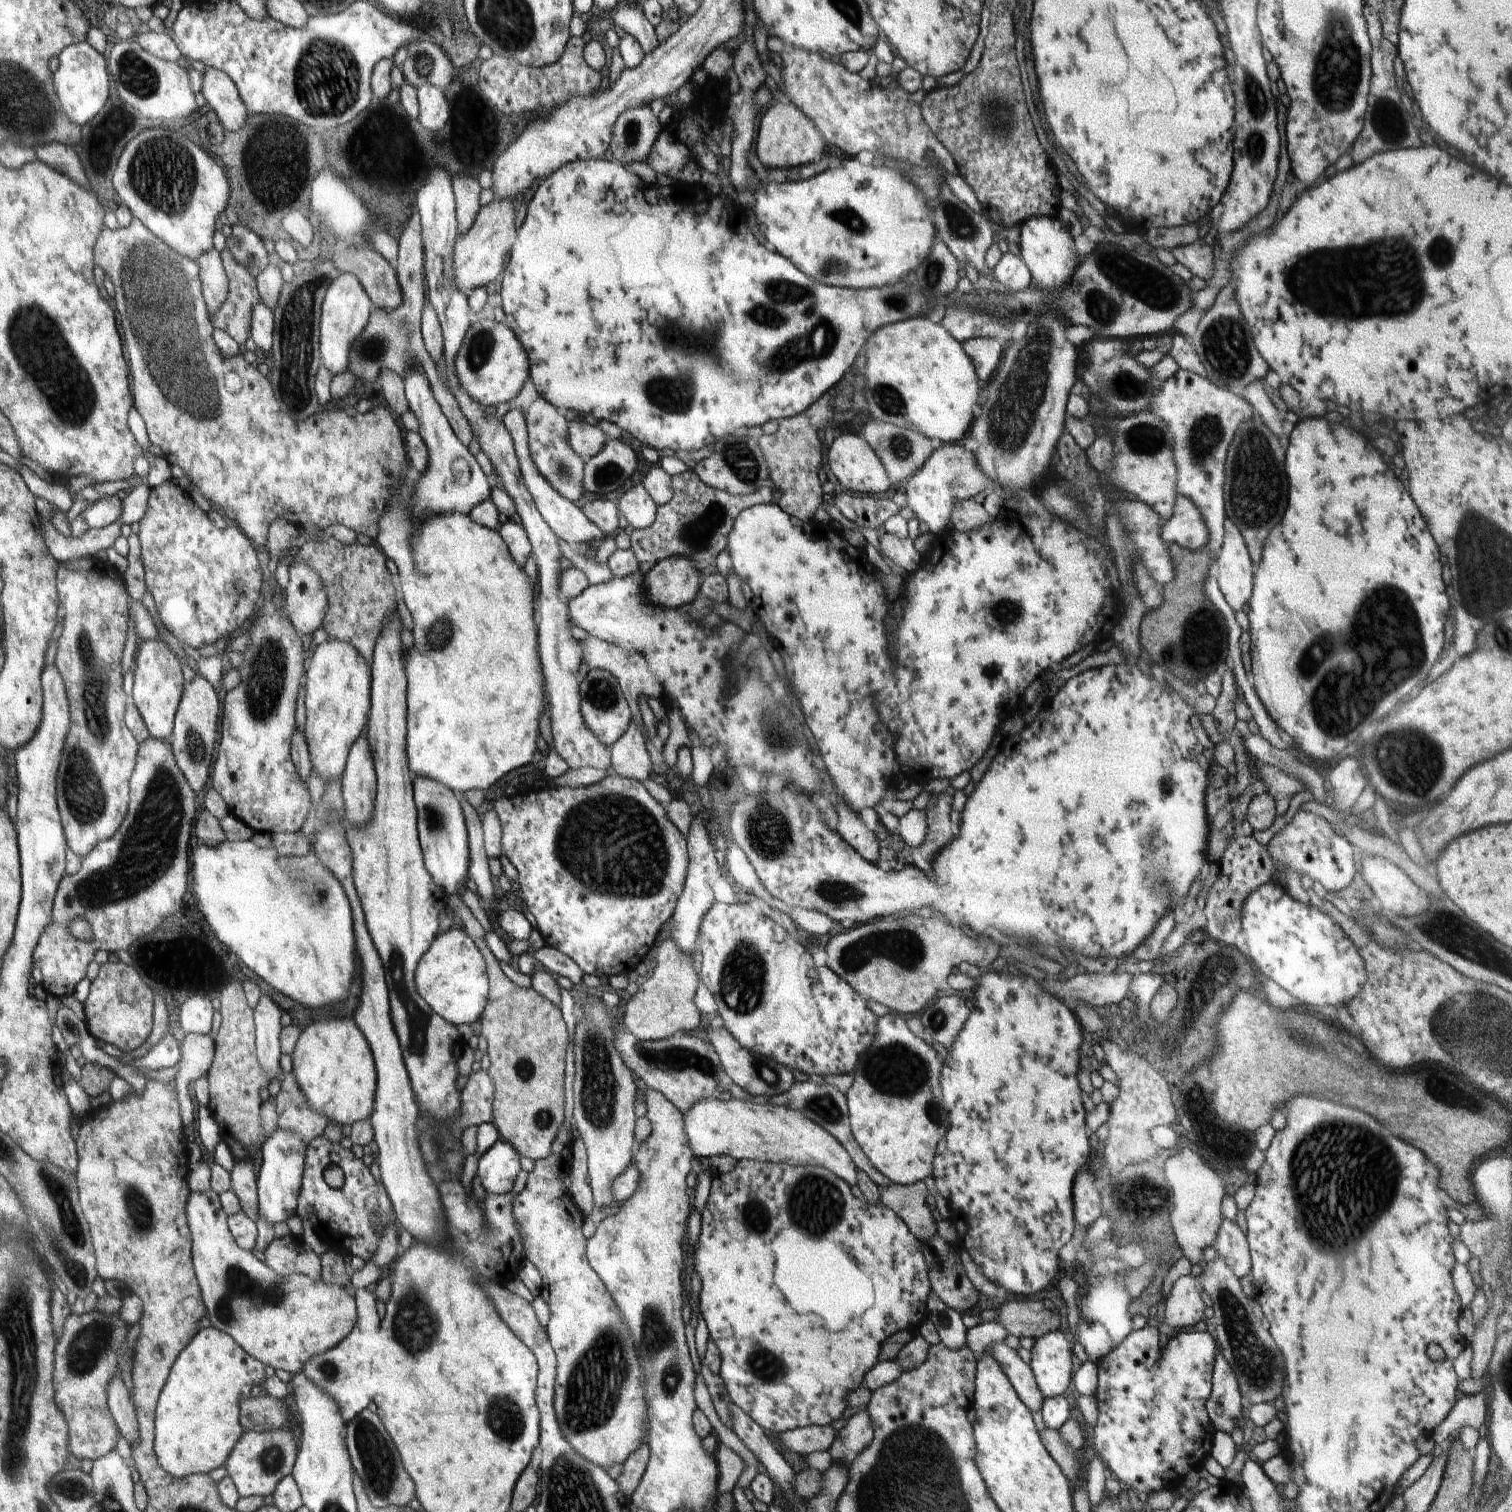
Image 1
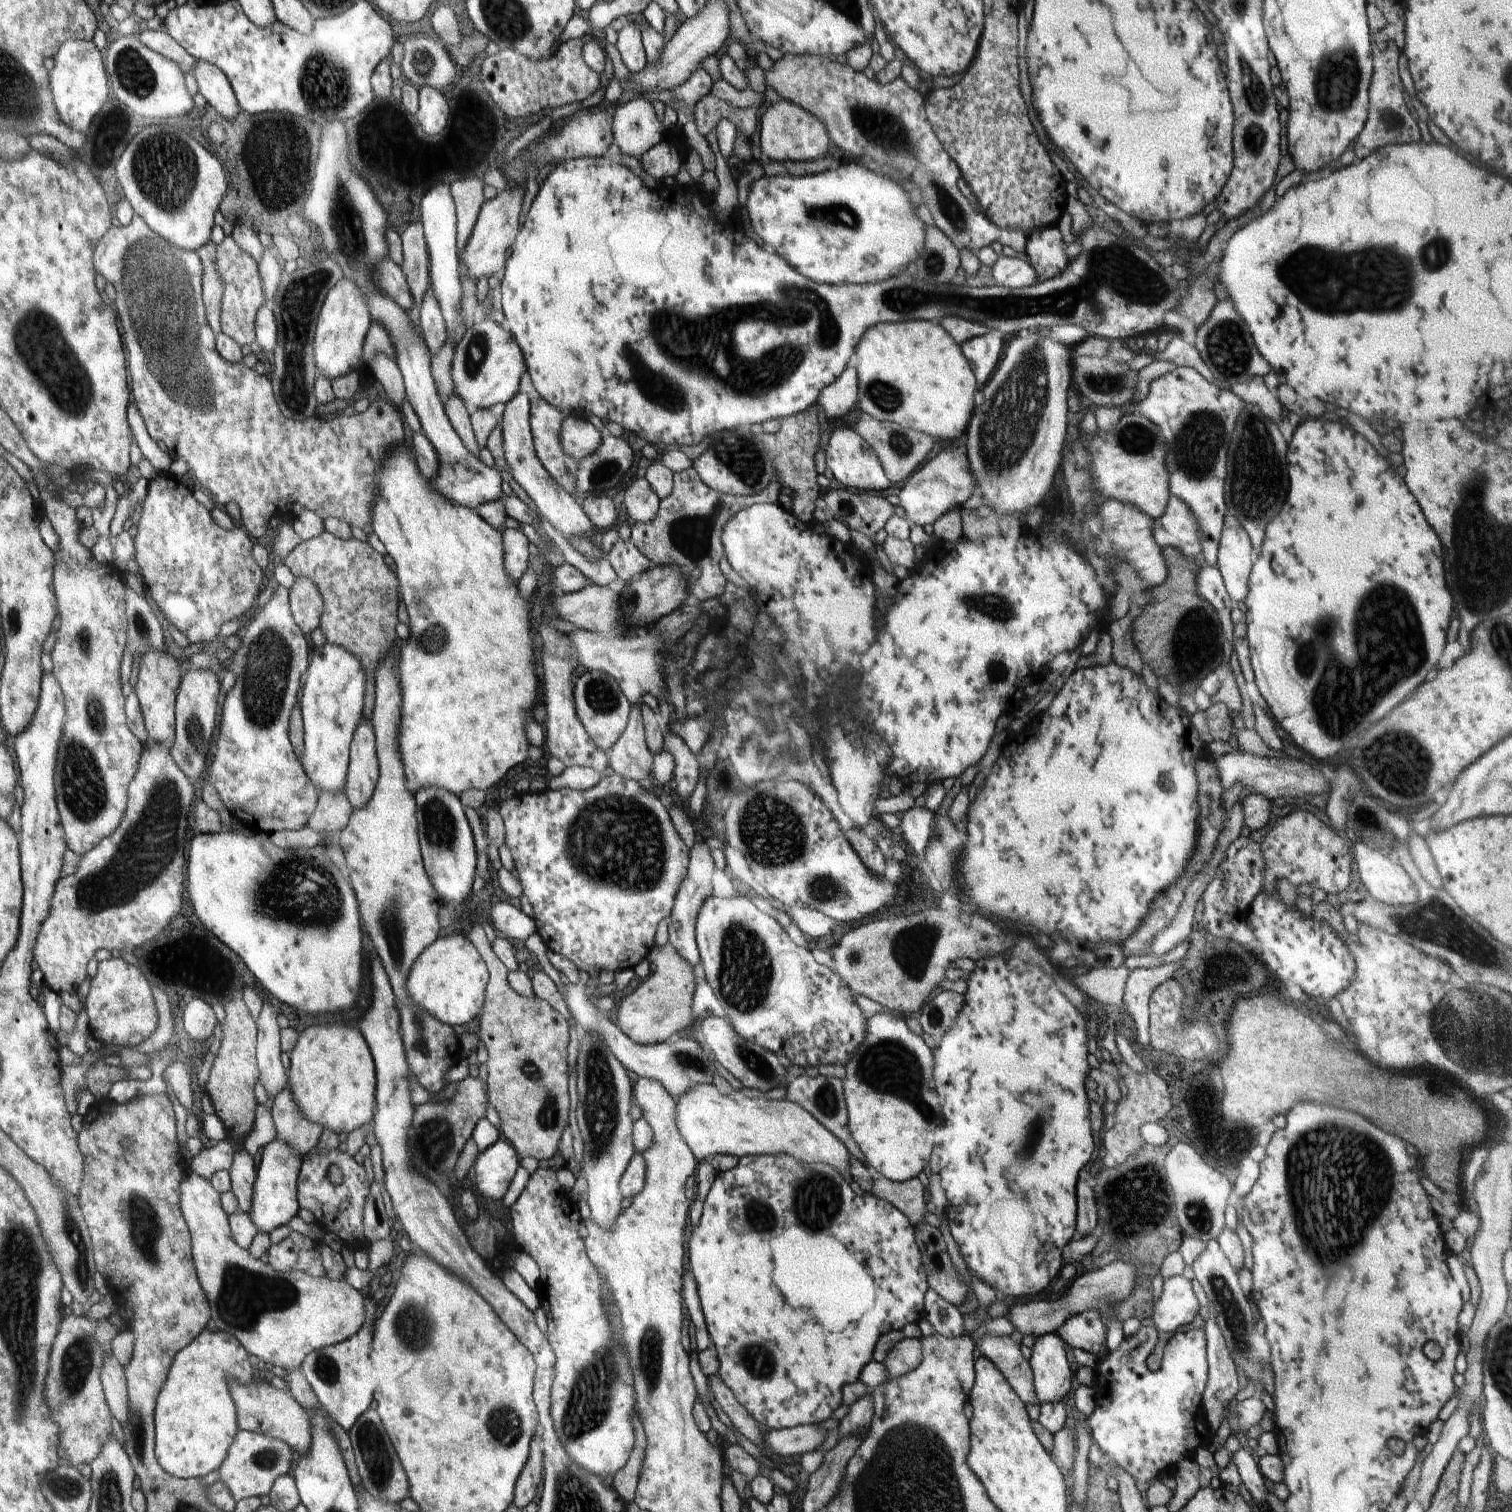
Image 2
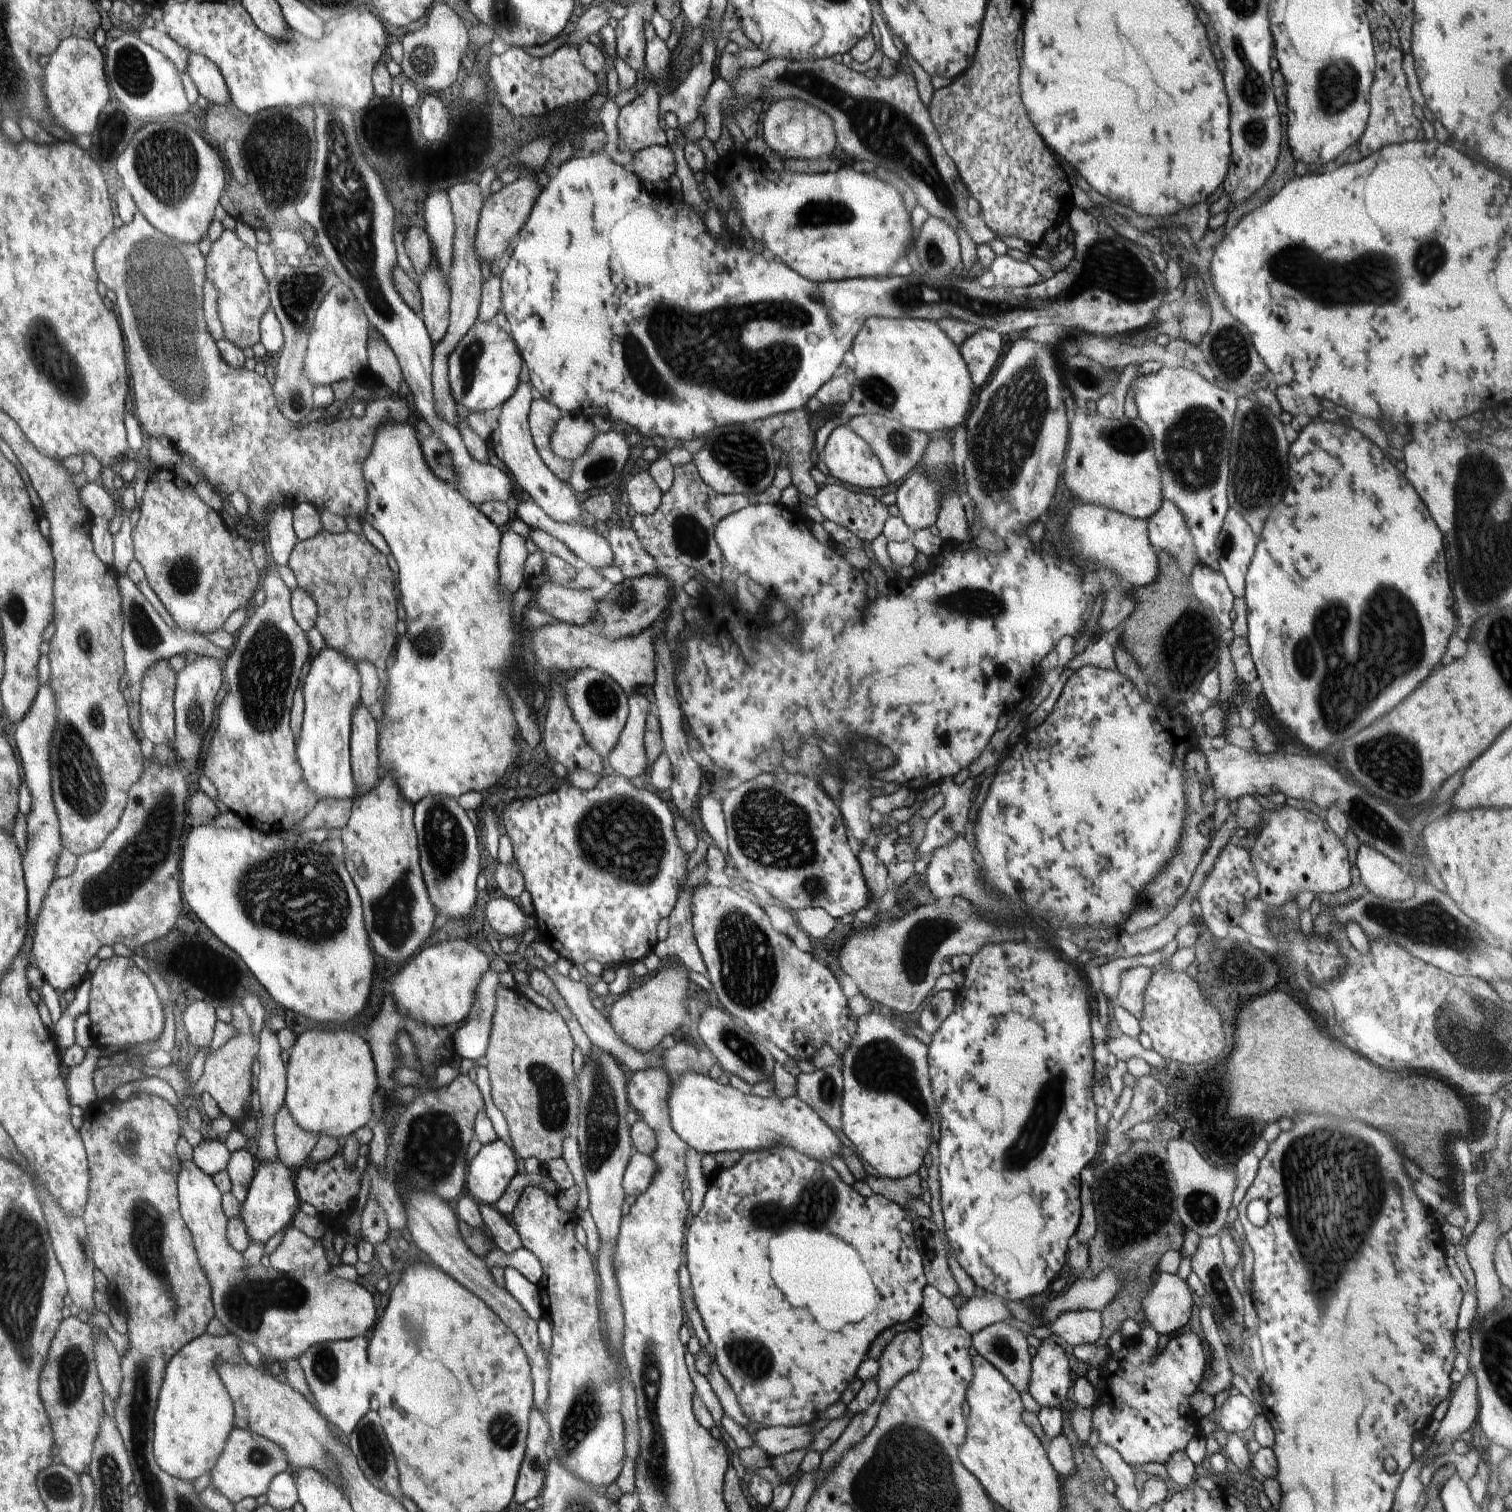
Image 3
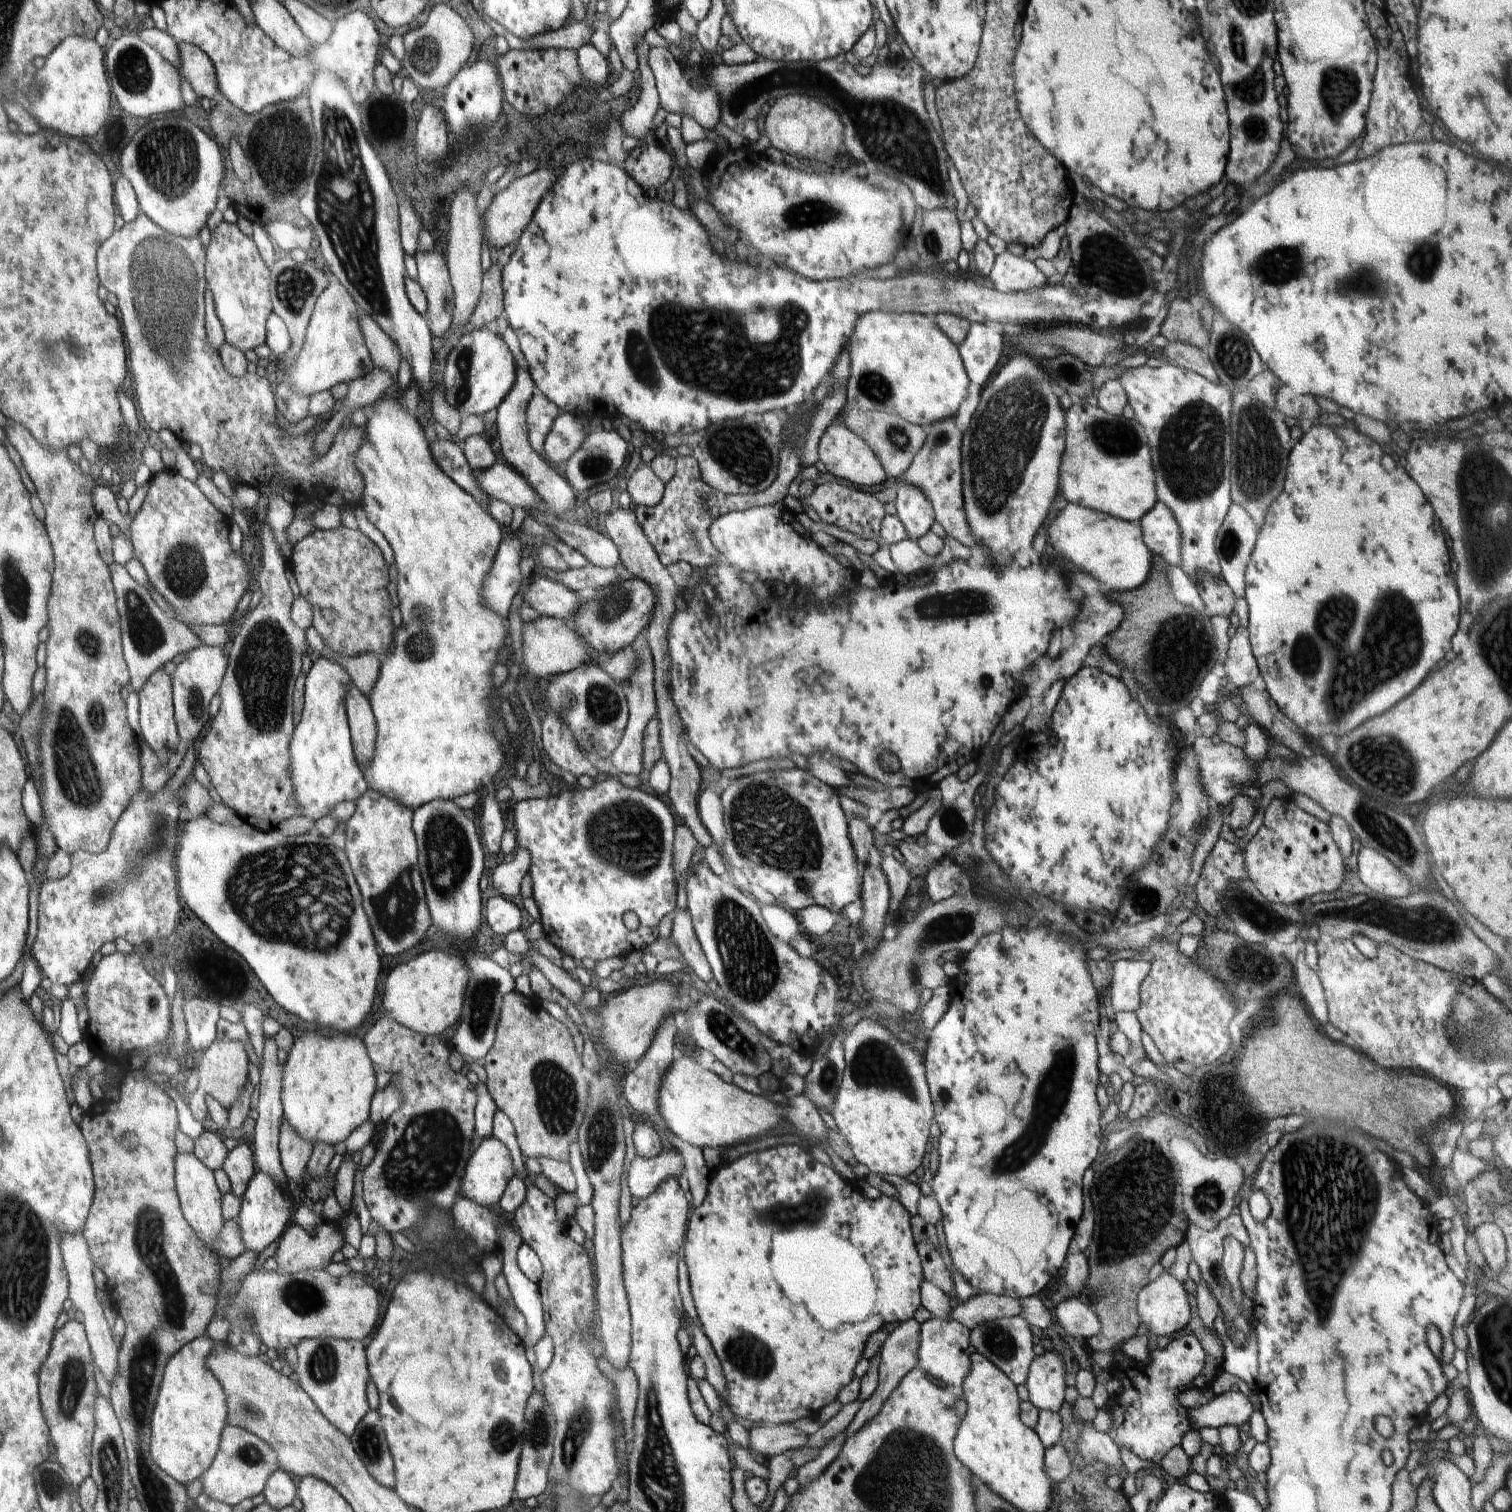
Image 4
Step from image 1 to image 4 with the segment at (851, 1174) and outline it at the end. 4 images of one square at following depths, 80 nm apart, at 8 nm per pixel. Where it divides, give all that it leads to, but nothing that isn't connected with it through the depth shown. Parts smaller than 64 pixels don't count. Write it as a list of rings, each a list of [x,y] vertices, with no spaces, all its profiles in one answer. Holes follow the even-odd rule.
[[[679,1055],[668,1067],[659,1088],[659,1111],[665,1118],[668,1128],[678,1138],[692,1146],[729,1149],[740,1142],[746,1142],[756,1136],[788,1122],[810,1146],[820,1146],[816,1142],[827,1142],[829,1128],[820,1117],[817,1106],[802,1093],[799,1096],[787,1095],[788,1103],[778,1105],[764,1095],[754,1095],[734,1084],[724,1082],[717,1074],[702,1068],[693,1057]]]

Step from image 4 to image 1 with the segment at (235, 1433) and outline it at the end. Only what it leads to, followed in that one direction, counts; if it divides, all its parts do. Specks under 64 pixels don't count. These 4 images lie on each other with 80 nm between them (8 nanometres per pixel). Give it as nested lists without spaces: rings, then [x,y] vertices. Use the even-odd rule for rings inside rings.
[[[272,1430],[268,1432],[243,1431],[228,1458],[226,1469],[239,1497],[272,1495],[276,1484],[288,1475],[292,1475],[299,1444],[297,1433],[290,1430]]]

